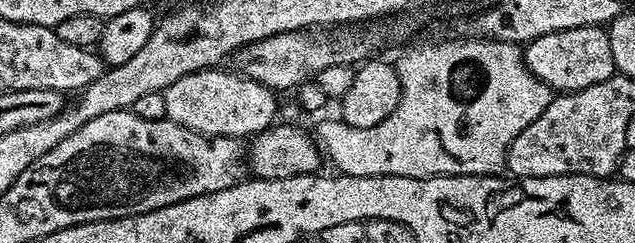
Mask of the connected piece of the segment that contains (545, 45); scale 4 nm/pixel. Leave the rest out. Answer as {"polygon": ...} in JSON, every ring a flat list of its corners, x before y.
{"polygon":[[605,27,563,29,559,33,547,33,524,44,523,54,525,68,557,93,587,89,587,85,599,85,599,81,607,81,615,74,611,41]]}

